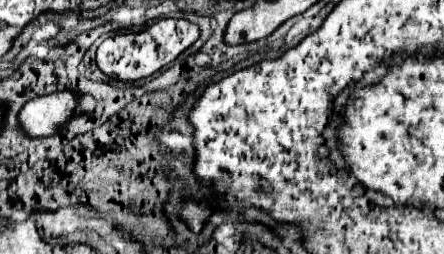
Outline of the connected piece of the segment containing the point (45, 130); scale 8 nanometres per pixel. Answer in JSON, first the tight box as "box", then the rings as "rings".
{"box":[17,90,79,138],"rings":[[[61,90],[47,96],[37,96],[21,108],[17,120],[29,138],[51,138],[77,116],[79,96],[73,90]]]}

